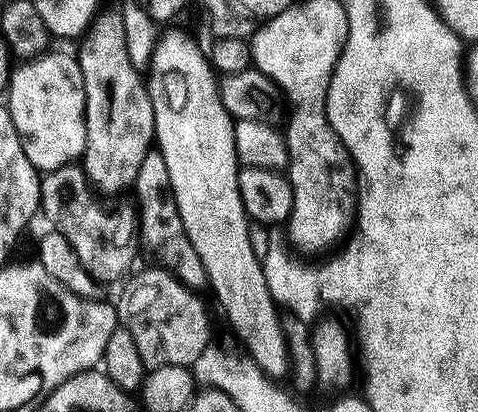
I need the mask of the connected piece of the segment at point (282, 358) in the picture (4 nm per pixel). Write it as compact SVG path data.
M170 30L167 34L165 31L159 37L148 70L153 74L148 78L148 89L154 109L156 149L164 156L164 164L168 164L168 176L172 184L176 208L180 208L180 220L184 220L184 232L188 232L188 240L192 240L192 248L196 248L196 256L200 256L200 264L204 264L209 289L214 289L214 298L218 301L227 324L234 329L235 336L242 341L243 348L247 350L245 353L249 361L255 362L259 371L271 380L282 378L285 374L287 377L291 373L290 353L282 331L280 307L268 288L268 280L262 271L261 261L256 256L256 252L252 252L252 240L248 240L251 221L246 217L246 209L240 200L238 187L240 163L236 156L234 139L235 119L230 117L230 113L222 103L216 71L203 49L201 52L197 44L180 30Z

